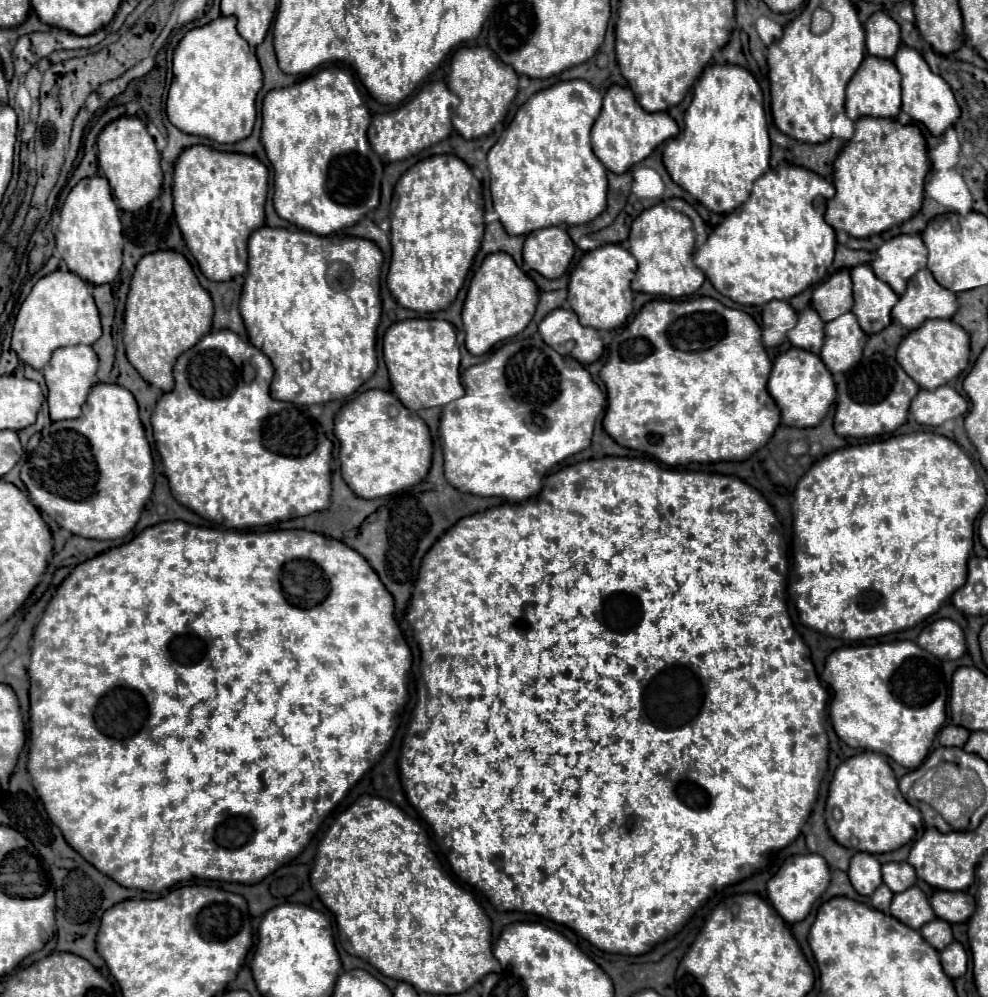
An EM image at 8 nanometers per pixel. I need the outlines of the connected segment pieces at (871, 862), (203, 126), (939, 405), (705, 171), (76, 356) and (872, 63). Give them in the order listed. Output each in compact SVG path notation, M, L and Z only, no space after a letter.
M856 853L850 861L850 883L860 895L872 895L882 885L882 865L872 853Z
M218 17L208 25L196 27L184 35L174 51L174 79L166 103L168 119L184 133L204 135L218 143L236 143L252 133L256 121L256 97L262 89L262 69L254 49L240 37L236 17Z
M942 385L934 391L922 389L910 405L912 415L922 425L942 425L948 419L956 419L968 411L968 401L950 385Z
M716 63L704 69L694 85L692 103L684 113L684 131L666 141L662 161L672 181L714 213L732 213L750 197L754 181L770 169L770 137L764 117L763 94L748 69Z
M90 345L60 347L52 353L48 365L42 369L48 387L48 407L50 407L52 421L80 417L86 395L90 387L96 383L96 369L98 369L98 355Z
M864 57L860 69L854 73L846 87L846 115L856 121L860 117L896 117L900 113L900 73L892 61L880 61L880 57Z

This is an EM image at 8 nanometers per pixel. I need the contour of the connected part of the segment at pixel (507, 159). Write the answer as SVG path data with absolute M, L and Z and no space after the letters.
M572 79L556 83L534 93L514 115L496 145L488 151L490 191L494 211L510 235L526 235L530 231L552 225L584 225L598 217L606 207L606 167L594 155L590 145L590 129L600 115L602 95L588 81Z

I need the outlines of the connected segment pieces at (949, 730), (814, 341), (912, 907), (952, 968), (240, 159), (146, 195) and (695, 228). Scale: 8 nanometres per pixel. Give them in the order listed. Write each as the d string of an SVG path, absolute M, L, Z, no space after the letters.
M946 725L946 727L942 727L938 741L944 747L964 747L964 743L968 741L968 735L970 735L970 731L964 727Z
M806 307L798 315L798 323L788 333L788 339L792 345L802 347L802 349L818 355L822 349L822 343L824 343L824 321L820 319L820 315L812 307Z
M910 887L902 893L896 893L890 905L890 915L912 929L920 929L924 923L936 917L932 913L926 893L920 887Z
M952 941L952 945L948 945L948 949L944 949L940 953L940 963L942 963L944 973L948 977L956 979L956 977L962 977L966 973L968 955L966 955L964 947L958 941Z
M192 145L184 149L176 161L173 173L173 208L176 223L182 237L200 265L200 271L212 281L230 281L236 275L244 275L248 269L248 237L252 231L264 225L264 203L268 193L268 169L254 157L244 153L216 151L208 145Z
M124 115L104 127L104 131L98 135L98 167L100 173L110 181L118 207L124 211L138 211L154 201L160 193L160 151L156 149L156 143L146 125L138 117Z
M664 199L658 205L644 209L630 227L630 253L638 261L636 277L632 281L634 291L666 297L682 297L696 293L706 275L694 263L694 247L706 233L706 223L684 199Z

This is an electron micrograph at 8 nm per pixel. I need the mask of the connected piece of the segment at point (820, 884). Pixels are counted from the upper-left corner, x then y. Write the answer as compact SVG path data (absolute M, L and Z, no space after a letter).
M806 853L806 855L790 855L784 865L778 869L778 873L768 881L768 899L772 907L784 917L788 923L802 921L810 909L812 903L826 891L830 883L830 869L824 861L824 857L816 853Z

